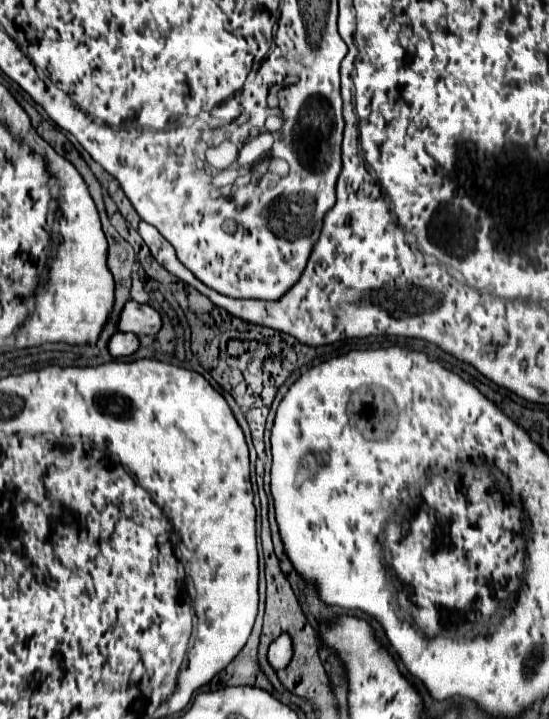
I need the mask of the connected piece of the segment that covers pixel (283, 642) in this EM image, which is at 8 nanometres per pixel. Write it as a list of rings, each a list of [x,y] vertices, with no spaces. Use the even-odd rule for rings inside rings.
[[[281,635],[281,637],[277,637],[277,639],[269,645],[267,659],[269,659],[269,665],[271,665],[275,671],[279,671],[290,663],[291,655],[293,655],[291,639],[289,639],[289,635]]]

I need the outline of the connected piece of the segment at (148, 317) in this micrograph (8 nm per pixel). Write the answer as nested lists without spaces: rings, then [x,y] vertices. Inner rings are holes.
[[[127,301],[121,315],[117,329],[131,331],[135,335],[155,335],[161,327],[161,315],[151,305],[141,305],[137,301]]]

